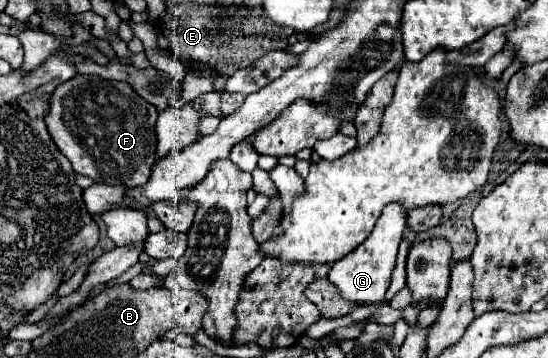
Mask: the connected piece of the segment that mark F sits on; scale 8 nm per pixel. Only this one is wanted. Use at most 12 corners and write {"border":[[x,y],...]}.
{"border":[[76,75],[46,127],[94,183],[140,187],[158,111],[128,83]]}

